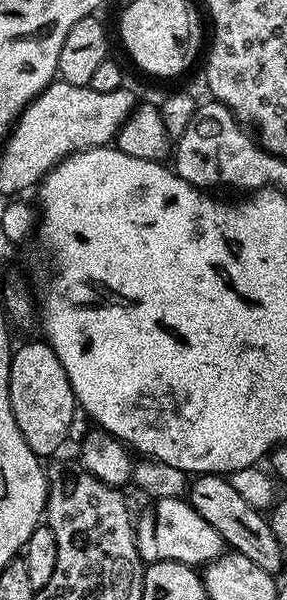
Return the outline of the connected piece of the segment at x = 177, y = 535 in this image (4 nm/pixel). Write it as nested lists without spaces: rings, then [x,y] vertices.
[[[186,498],[156,499],[134,520],[135,540],[144,564],[157,561],[177,561],[196,569],[202,568],[224,554],[221,533],[193,509]]]

